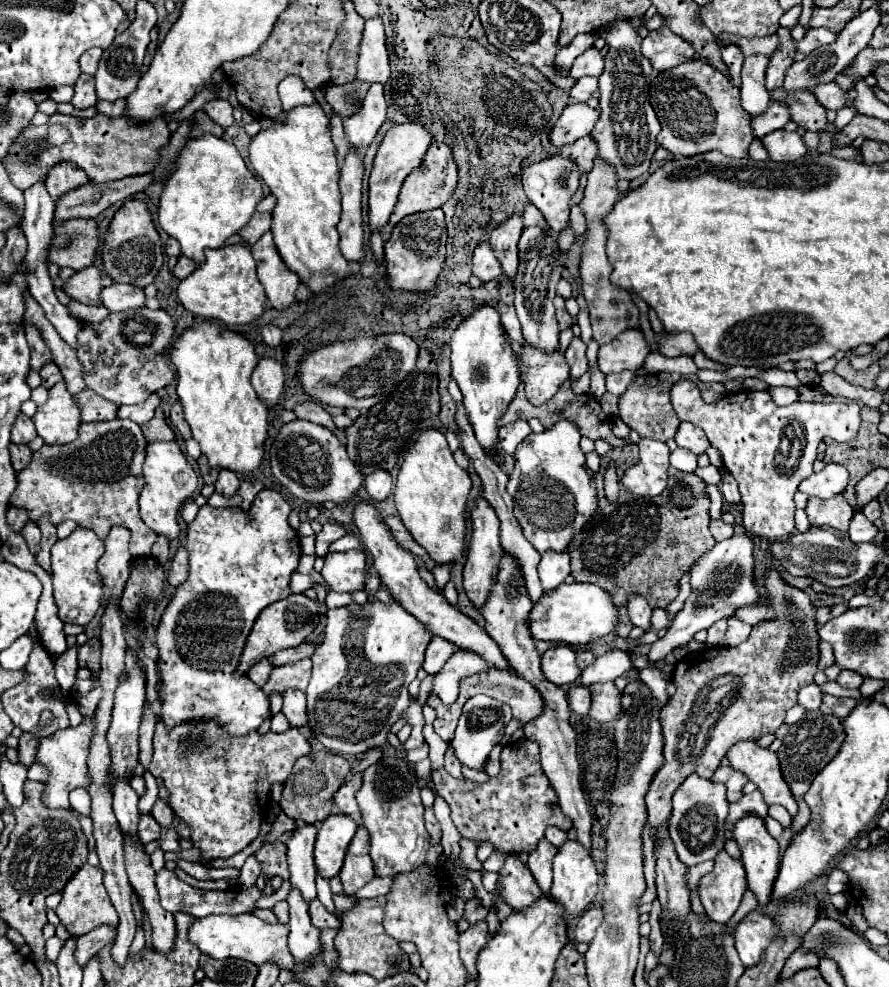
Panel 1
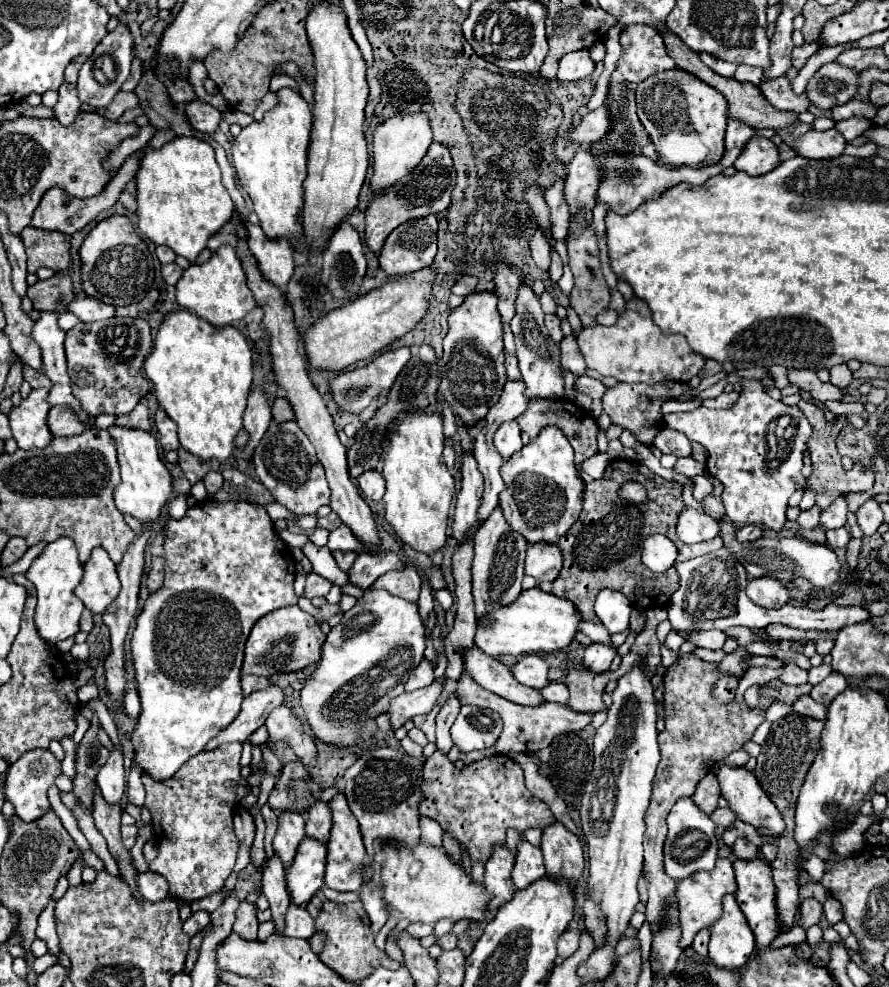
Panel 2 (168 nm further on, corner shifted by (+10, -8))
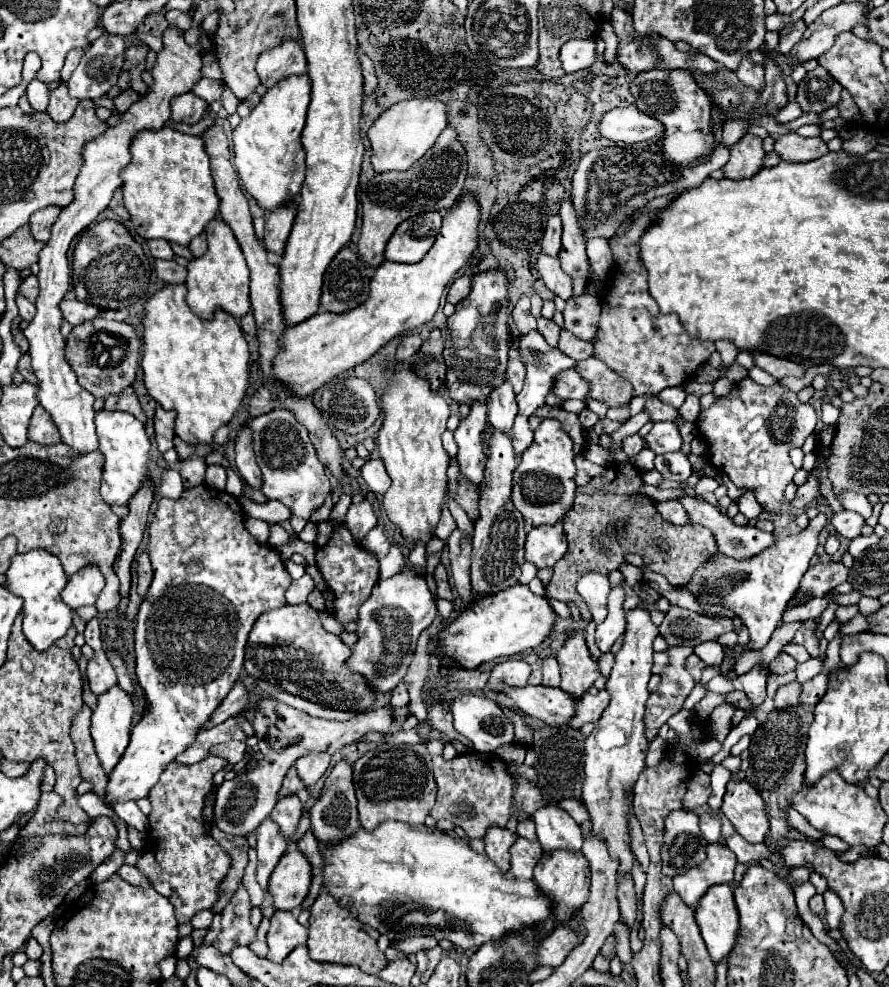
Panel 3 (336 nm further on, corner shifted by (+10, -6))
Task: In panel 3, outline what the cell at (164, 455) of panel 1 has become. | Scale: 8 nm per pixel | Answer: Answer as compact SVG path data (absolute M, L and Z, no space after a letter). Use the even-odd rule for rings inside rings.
M101 410L95 414L99 448L105 456L103 468L103 482L101 482L101 496L107 504L121 504L127 506L131 498L141 490L141 484L149 480L149 452L151 442L145 432L145 426L127 412L109 412Z

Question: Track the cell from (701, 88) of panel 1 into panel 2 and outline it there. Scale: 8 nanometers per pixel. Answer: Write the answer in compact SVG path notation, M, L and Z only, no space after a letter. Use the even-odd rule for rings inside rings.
M675 68L667 72L657 72L649 76L647 80L643 80L637 86L635 96L637 96L637 116L641 124L645 126L647 134L651 136L663 164L667 166L709 166L721 160L721 152L725 150L723 138L725 138L727 120L725 120L725 98L717 90L697 80L693 74Z

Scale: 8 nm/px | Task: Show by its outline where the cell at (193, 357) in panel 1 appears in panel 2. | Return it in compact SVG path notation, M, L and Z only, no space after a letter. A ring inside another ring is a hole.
M187 310L167 312L155 336L153 350L145 360L145 374L153 382L157 402L179 426L179 444L201 460L217 458L219 462L225 462L235 448L233 440L235 434L241 430L241 420L253 382L251 348L245 336L233 326L215 328L207 320Z

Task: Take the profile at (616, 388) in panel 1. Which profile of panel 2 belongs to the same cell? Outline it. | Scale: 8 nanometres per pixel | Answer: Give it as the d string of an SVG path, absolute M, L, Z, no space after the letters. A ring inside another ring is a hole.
M577 376L575 380L575 390L581 392L581 394L587 394L589 398L601 398L603 392L605 392L605 386L601 380L595 380L595 378L589 378L589 376Z

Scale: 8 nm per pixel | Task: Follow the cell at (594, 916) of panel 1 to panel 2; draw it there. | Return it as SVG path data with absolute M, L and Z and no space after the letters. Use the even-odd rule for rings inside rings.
M565 930L565 932L561 934L561 938L557 940L557 954L559 954L561 958L567 958L569 954L573 954L573 952L577 950L579 936L581 936L579 930Z

